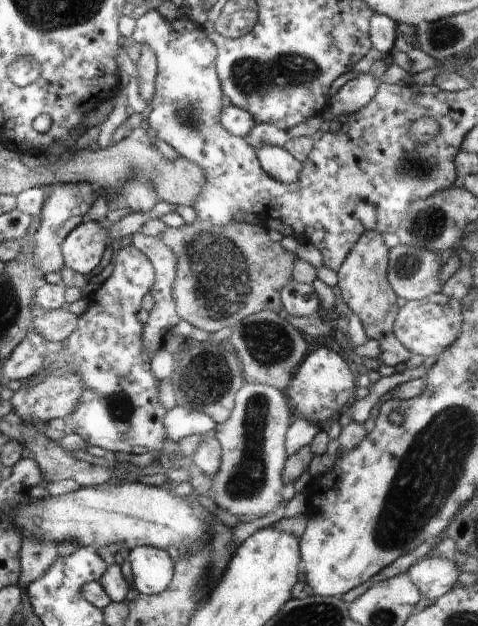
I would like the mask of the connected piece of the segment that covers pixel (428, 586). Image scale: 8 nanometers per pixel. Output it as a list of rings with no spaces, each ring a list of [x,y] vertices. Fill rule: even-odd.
[[[428,555],[411,565],[406,574],[417,585],[421,597],[438,599],[458,582],[459,573],[451,561]]]

